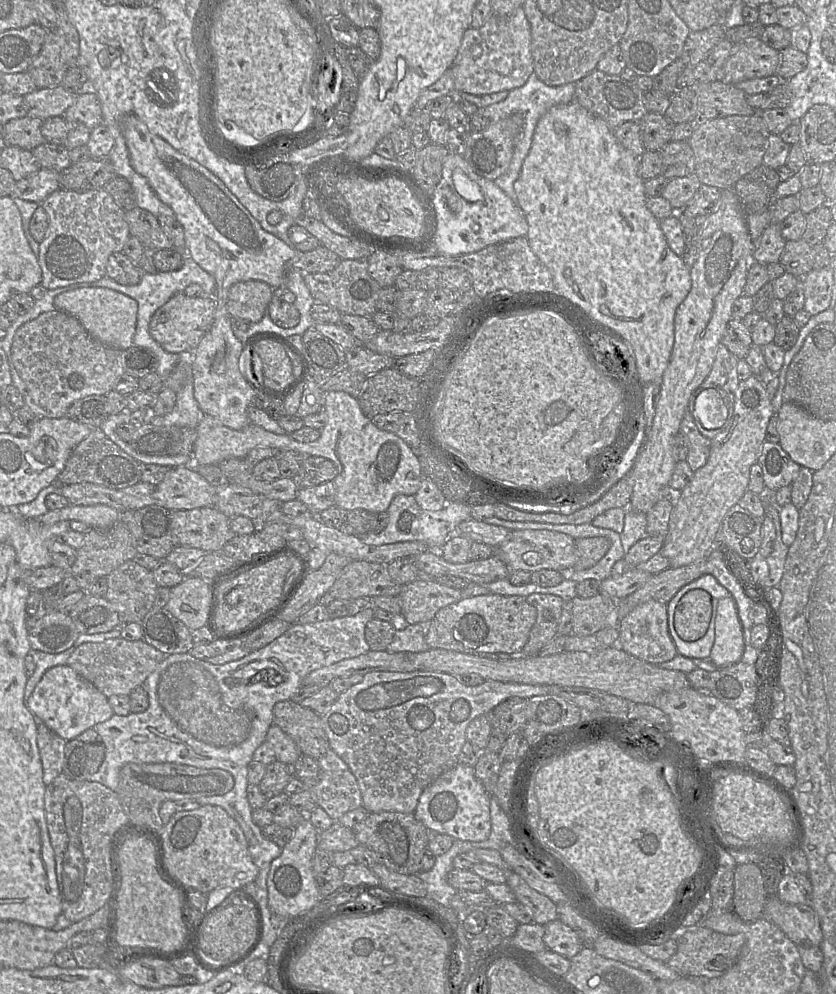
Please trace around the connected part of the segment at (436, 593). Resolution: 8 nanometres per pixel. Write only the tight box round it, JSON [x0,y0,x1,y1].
[398,576,463,624]

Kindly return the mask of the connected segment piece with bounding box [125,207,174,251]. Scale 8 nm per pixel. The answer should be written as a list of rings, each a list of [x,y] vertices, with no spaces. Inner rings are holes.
[[[135,207],[125,212],[125,219],[130,236],[138,238],[147,250],[174,248],[171,240],[162,230],[157,217],[149,211]]]

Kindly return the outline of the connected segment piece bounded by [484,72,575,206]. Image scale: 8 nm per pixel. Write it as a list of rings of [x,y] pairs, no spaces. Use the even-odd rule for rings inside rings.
[[[532,72],[527,81],[522,86],[510,90],[508,96],[504,100],[484,108],[484,114],[490,118],[491,123],[506,118],[516,112],[521,112],[524,115],[523,129],[520,133],[520,139],[514,147],[510,165],[504,174],[494,180],[494,183],[502,189],[517,206],[519,205],[514,190],[514,183],[518,179],[523,162],[529,153],[537,122],[551,107],[572,102],[574,92],[575,83],[573,82],[561,86],[549,86],[542,82],[537,75]]]

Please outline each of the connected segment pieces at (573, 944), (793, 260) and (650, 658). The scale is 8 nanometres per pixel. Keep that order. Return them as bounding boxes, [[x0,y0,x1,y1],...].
[[543,919,583,959],[779,239,813,279],[618,600,678,665]]

